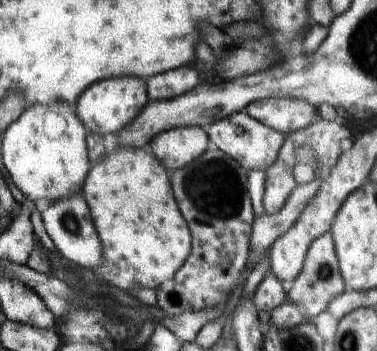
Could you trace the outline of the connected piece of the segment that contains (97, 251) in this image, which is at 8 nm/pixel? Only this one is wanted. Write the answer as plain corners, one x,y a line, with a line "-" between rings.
82,194
71,195
62,201
53,203
41,212
41,218
56,250
67,260
87,269
100,266
104,260
102,241
94,225
93,212

